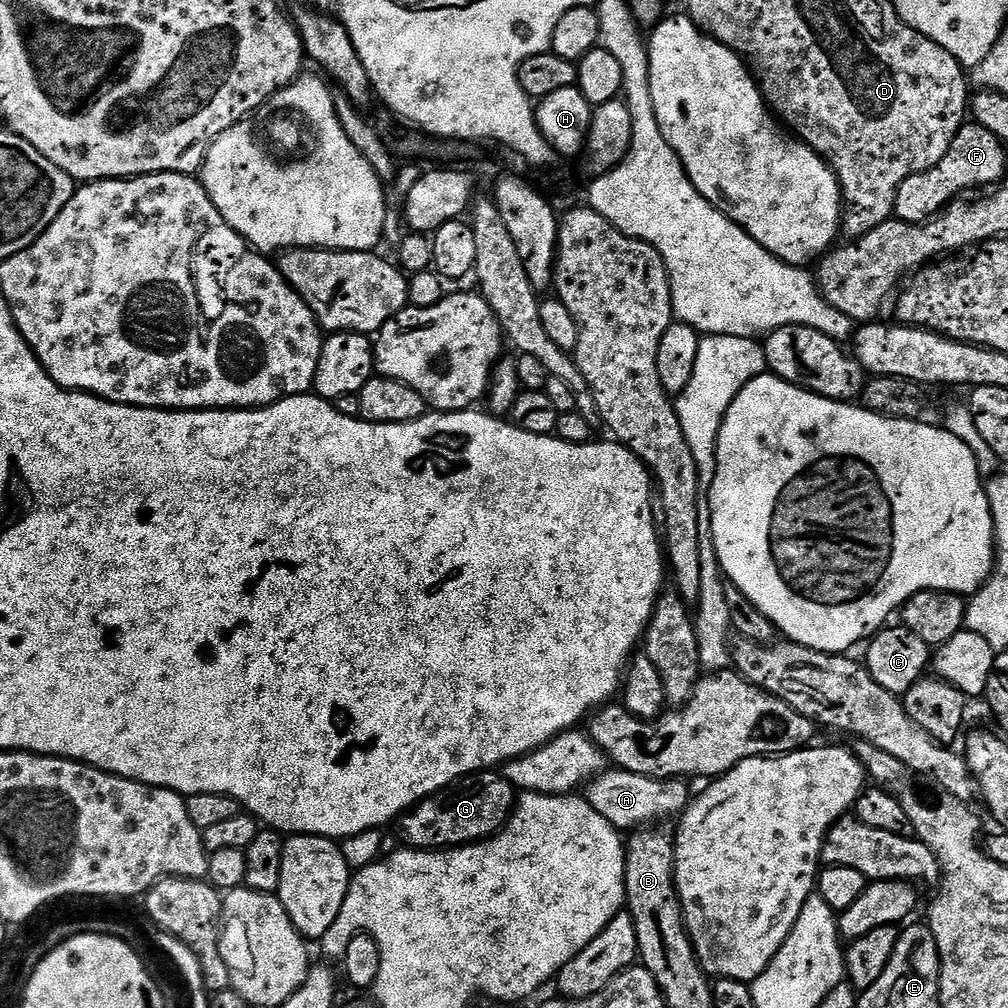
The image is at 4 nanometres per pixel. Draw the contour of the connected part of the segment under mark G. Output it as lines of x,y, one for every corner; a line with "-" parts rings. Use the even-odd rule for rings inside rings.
496,770
475,772
472,776
465,776
456,781
443,792
428,796
421,804
417,804
407,814
400,817
398,827
403,843
409,848
421,850
439,850
441,848
459,848
462,844
474,844
478,840
486,840
496,835
512,817
512,810
516,807
518,793
506,777

